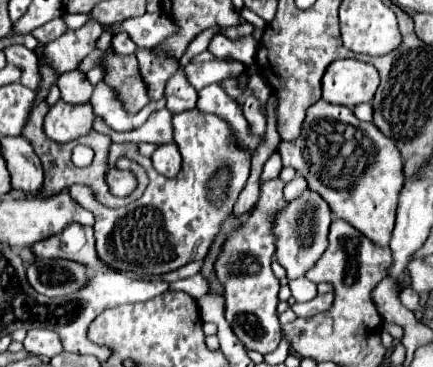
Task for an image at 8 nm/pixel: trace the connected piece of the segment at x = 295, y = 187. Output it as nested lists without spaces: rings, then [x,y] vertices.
[[[297,175],[295,179],[291,179],[287,185],[285,185],[285,201],[293,201],[295,197],[299,197],[307,187],[307,181],[303,181],[301,175]]]

